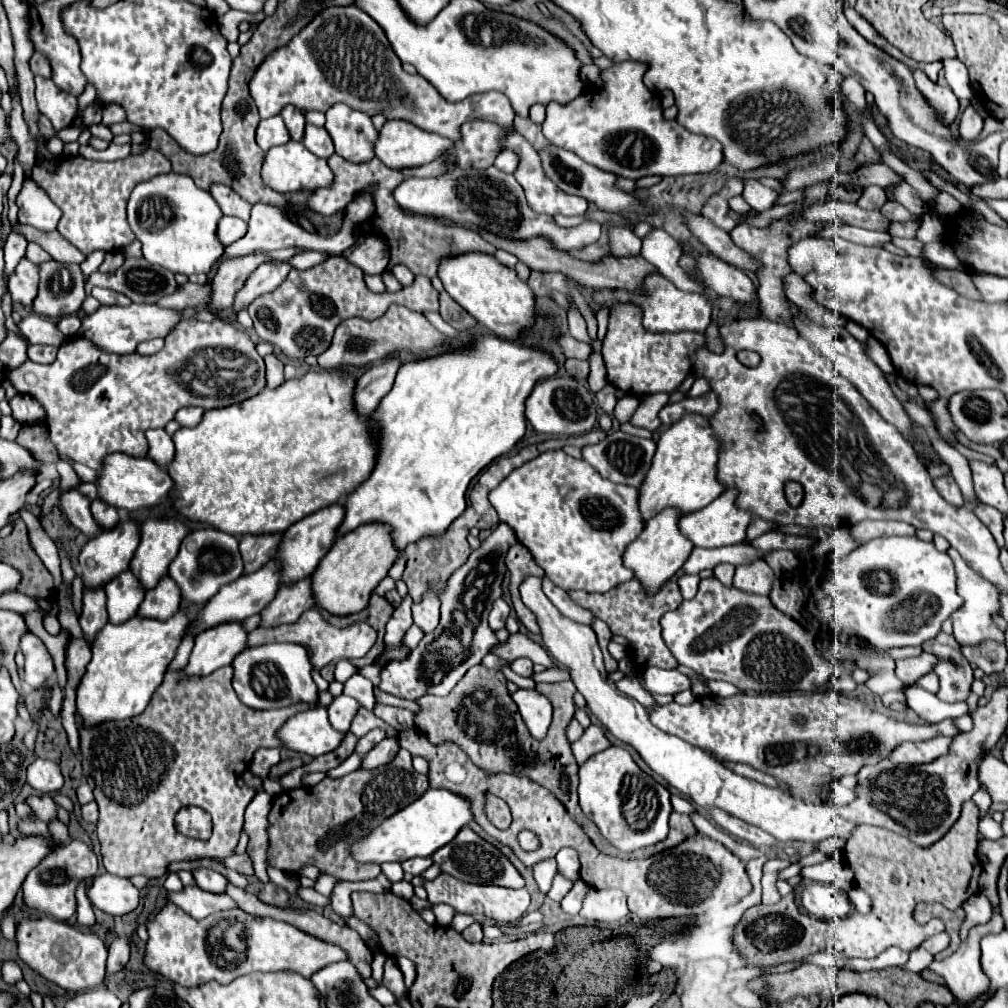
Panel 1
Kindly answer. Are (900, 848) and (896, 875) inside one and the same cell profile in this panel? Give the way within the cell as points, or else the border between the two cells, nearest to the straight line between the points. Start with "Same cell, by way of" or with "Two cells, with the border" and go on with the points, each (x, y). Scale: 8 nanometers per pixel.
Same cell, by way of (899, 862)

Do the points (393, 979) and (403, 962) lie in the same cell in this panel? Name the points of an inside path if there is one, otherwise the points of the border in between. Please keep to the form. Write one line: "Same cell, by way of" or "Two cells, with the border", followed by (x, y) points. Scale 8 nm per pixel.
Two cells, with the border (395, 956), (396, 963), (398, 964), (400, 971), (402, 971), (402, 973), (404, 974), (404, 981), (406, 987), (409, 988)

